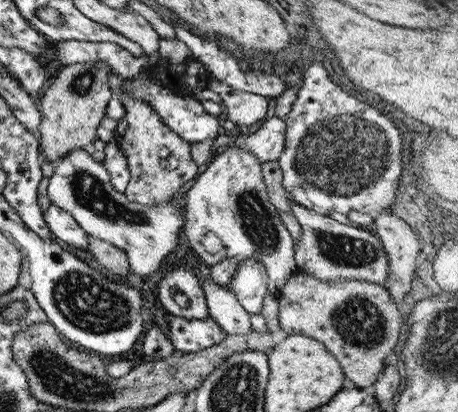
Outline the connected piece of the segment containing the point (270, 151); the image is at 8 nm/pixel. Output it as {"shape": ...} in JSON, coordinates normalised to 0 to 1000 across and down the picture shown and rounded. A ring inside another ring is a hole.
{"shape":[[[581,282],[566,311],[548,325],[515,325],[500,330],[483,325],[476,340],[459,345],[456,376],[469,371],[483,347],[491,359],[522,354],[546,367],[566,391],[566,398],[603,391],[620,359],[622,301],[611,284]]]}

